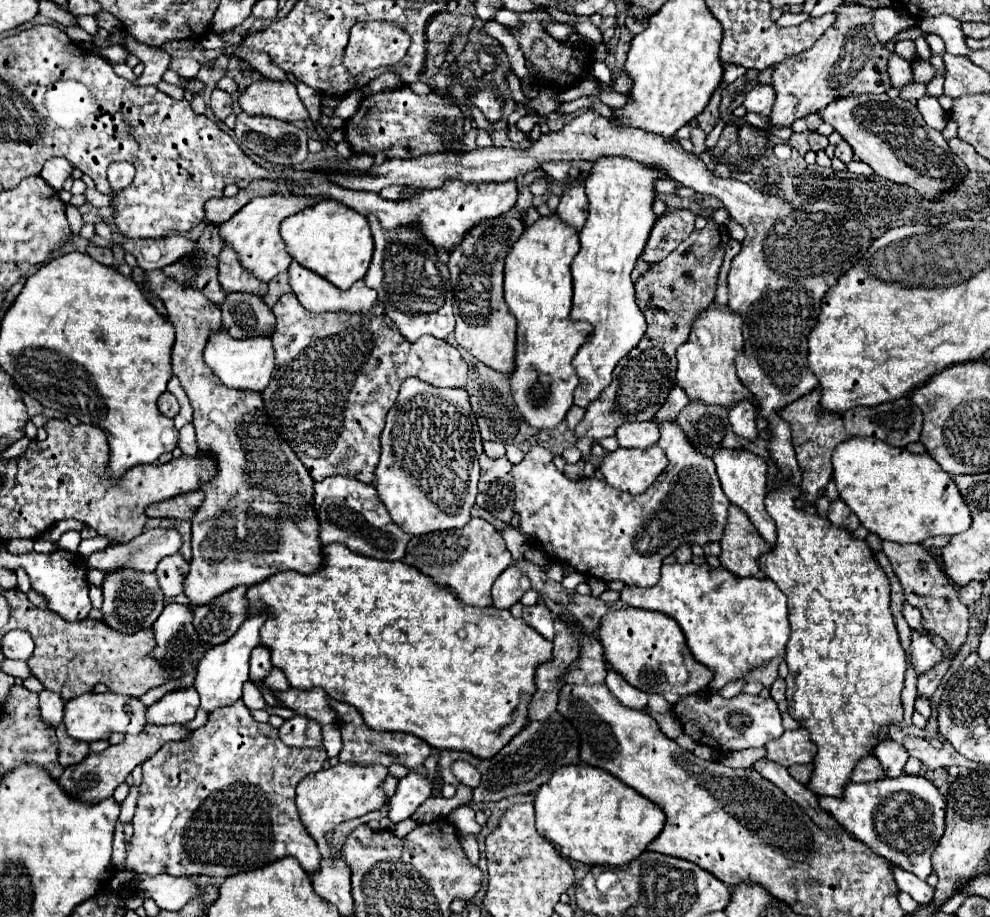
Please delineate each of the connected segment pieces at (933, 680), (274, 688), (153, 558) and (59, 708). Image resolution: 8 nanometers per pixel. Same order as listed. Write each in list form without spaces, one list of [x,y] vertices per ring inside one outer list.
[[[942,658],[940,664],[936,664],[934,668],[930,668],[928,672],[920,674],[920,678],[918,678],[918,694],[924,694],[924,696],[932,698],[932,694],[936,692],[942,676],[950,668],[950,664],[952,664],[952,658]]]
[[[272,668],[272,672],[264,678],[264,686],[270,690],[270,692],[284,692],[290,688],[284,672],[280,672],[280,668]]]
[[[154,528],[142,532],[128,544],[108,546],[86,558],[90,568],[98,568],[104,574],[114,572],[116,566],[130,566],[140,572],[154,572],[158,562],[176,554],[182,548],[182,536],[176,528]]]
[[[42,690],[40,692],[40,710],[42,710],[42,718],[46,724],[56,726],[62,722],[64,716],[64,700],[60,694],[56,692],[48,692]]]

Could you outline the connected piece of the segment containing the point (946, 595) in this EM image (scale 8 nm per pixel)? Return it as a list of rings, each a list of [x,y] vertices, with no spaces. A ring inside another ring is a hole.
[[[886,540],[882,550],[888,556],[894,574],[902,582],[906,602],[920,610],[924,632],[930,636],[940,636],[946,642],[950,656],[954,658],[966,642],[970,612],[964,604],[960,604],[952,580],[940,570],[936,558],[922,544],[900,544],[900,542],[888,542]]]

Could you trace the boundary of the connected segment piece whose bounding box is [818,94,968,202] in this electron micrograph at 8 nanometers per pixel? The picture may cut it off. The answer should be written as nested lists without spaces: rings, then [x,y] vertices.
[[[886,94],[850,96],[828,104],[828,108],[818,112],[818,116],[834,126],[834,130],[854,148],[854,154],[866,162],[874,174],[914,188],[924,200],[938,202],[942,194],[954,190],[968,174],[966,164],[954,152],[948,152],[950,146],[944,136],[924,122],[914,102],[888,98]]]

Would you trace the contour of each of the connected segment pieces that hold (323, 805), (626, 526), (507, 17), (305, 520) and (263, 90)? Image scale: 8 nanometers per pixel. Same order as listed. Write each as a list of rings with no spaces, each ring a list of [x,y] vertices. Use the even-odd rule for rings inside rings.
[[[336,764],[328,770],[314,772],[306,776],[296,788],[296,804],[300,810],[300,820],[308,828],[310,836],[316,840],[322,858],[332,857],[324,836],[328,830],[336,828],[340,822],[354,820],[372,810],[380,810],[386,806],[388,798],[382,790],[382,784],[388,776],[388,768],[384,766],[360,766],[360,764]]]
[[[676,420],[658,422],[660,428],[660,440],[658,446],[666,452],[670,464],[660,474],[660,478],[642,494],[632,496],[626,492],[620,492],[612,488],[608,482],[598,478],[580,478],[580,480],[568,480],[560,470],[556,470],[552,462],[552,454],[542,446],[532,446],[530,452],[524,456],[520,464],[512,468],[514,478],[514,512],[520,516],[520,532],[540,542],[542,550],[558,560],[570,564],[576,572],[594,576],[604,582],[620,580],[628,586],[654,586],[660,578],[660,566],[662,560],[672,554],[680,544],[700,544],[706,542],[718,542],[724,526],[726,526],[726,514],[730,500],[720,488],[714,462],[712,458],[700,454],[686,438],[682,428]]]
[[[507,9],[498,10],[495,20],[507,27],[520,28],[522,26],[519,14]]]
[[[150,270],[144,272],[144,276],[146,290],[162,300],[162,304],[166,306],[166,314],[176,328],[176,342],[172,348],[172,374],[180,380],[194,408],[198,452],[208,454],[216,462],[218,470],[218,476],[214,480],[200,482],[200,488],[204,490],[206,498],[192,518],[194,558],[190,574],[184,580],[184,594],[192,600],[190,606],[194,608],[196,604],[206,604],[208,600],[236,586],[260,584],[264,578],[280,570],[294,570],[302,574],[318,572],[324,564],[324,544],[320,542],[320,522],[314,510],[312,476],[272,426],[264,408],[262,394],[226,388],[204,362],[204,346],[208,338],[222,328],[220,308],[212,304],[200,290],[170,280],[162,270]],[[288,500],[292,500],[292,516],[288,516]]]
[[[262,78],[250,84],[240,96],[240,106],[254,116],[272,116],[284,122],[308,120],[308,110],[304,108],[296,86],[288,80],[274,82]]]

